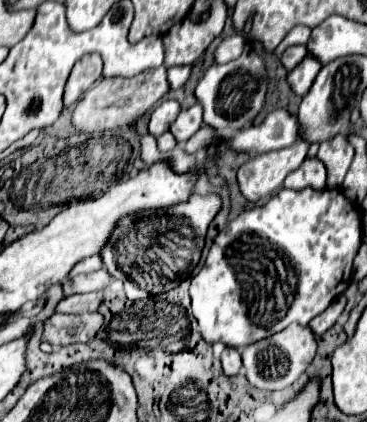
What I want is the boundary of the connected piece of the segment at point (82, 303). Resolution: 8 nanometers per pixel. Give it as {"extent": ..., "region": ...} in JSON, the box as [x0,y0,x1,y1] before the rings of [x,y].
{"extent":[55,292,103,314],"region":[[[91,292],[91,294],[75,294],[63,298],[55,312],[65,312],[65,314],[79,314],[79,312],[93,312],[103,300],[103,292]]]}

